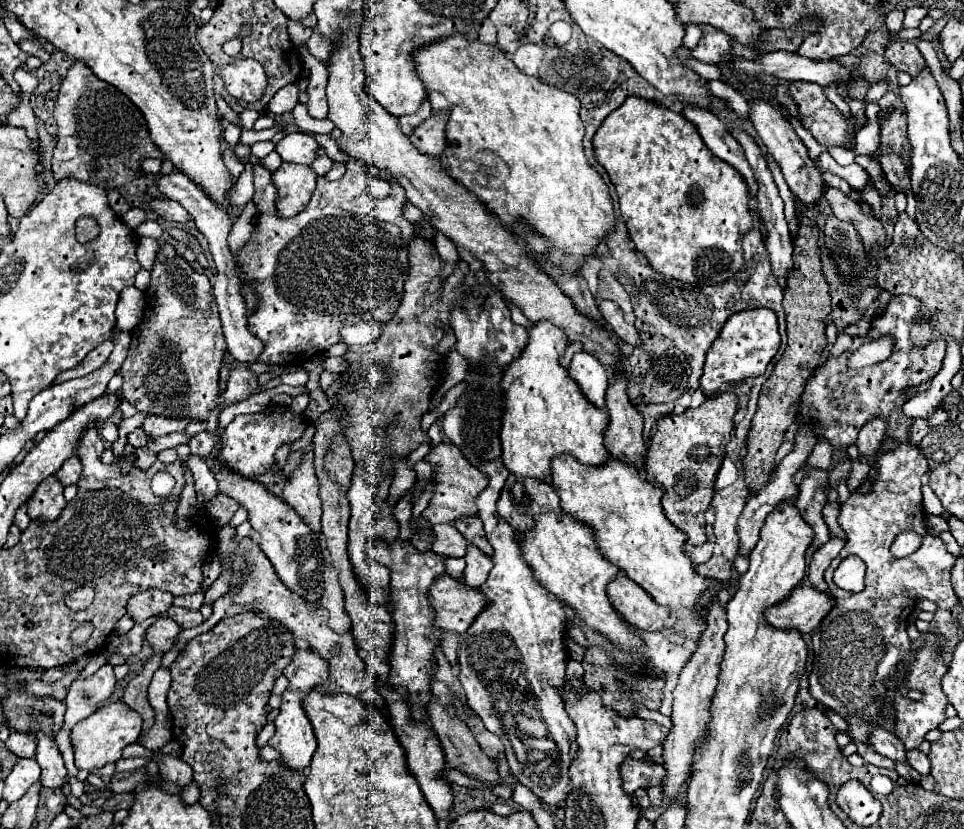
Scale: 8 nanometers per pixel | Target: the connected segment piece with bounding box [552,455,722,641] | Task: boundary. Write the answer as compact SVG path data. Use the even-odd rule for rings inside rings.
M572 455L552 459L552 483L560 497L562 511L588 523L596 531L602 555L618 565L630 579L646 589L660 605L668 605L674 617L674 629L684 631L692 641L704 631L702 613L692 613L698 595L706 589L720 591L722 585L700 577L684 553L686 535L676 529L662 513L662 489L642 479L636 467L608 459L600 467L582 465Z

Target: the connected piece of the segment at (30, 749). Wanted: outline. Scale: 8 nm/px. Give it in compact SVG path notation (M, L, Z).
M12 731L6 741L6 747L18 757L34 757L36 755L36 737L32 737L32 733Z

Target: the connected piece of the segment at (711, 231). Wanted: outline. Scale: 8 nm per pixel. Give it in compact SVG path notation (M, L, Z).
M628 97L596 131L594 153L616 187L620 215L636 251L646 255L656 273L692 285L720 285L740 271L744 265L742 239L752 229L748 185L732 165L712 155L688 119L652 101Z

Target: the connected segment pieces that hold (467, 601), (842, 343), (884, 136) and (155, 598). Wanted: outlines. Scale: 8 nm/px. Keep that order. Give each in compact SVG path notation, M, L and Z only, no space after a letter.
M448 573L436 577L430 587L430 603L434 609L434 623L442 631L464 633L472 619L486 605L478 589L454 581Z
M838 335L834 347L830 349L830 357L836 357L836 355L844 355L844 351L848 351L848 347L852 345L852 337L850 335Z
M892 107L884 119L878 119L878 125L880 125L880 147L878 151L874 151L872 159L880 163L880 151L892 149L910 171L912 147L908 143L908 117L904 117L904 109Z
M148 589L140 591L132 601L128 601L126 611L136 623L142 623L148 617L164 615L170 609L170 605L172 605L172 595L160 589Z

